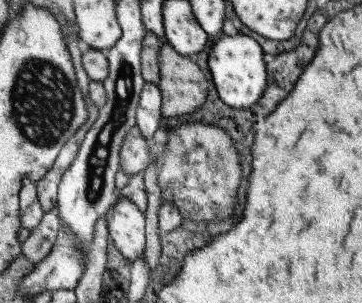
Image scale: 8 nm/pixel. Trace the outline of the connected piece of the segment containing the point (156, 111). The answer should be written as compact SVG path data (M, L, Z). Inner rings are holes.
M152 82L144 83L138 95L136 107L136 125L140 128L141 135L149 142L158 131L162 119L162 90Z

